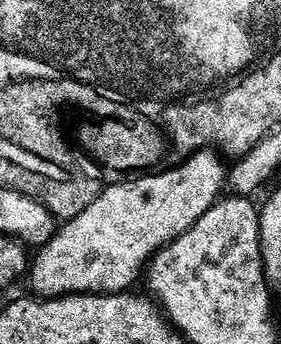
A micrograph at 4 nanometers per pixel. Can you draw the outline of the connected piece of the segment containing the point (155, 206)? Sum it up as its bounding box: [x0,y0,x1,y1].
[28,149,227,299]

